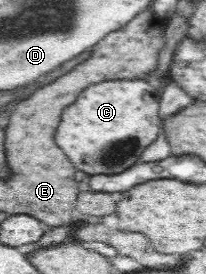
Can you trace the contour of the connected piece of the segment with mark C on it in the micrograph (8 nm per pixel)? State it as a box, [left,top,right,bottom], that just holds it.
[57,80,159,174]

